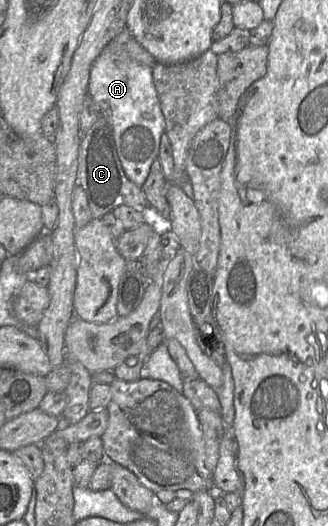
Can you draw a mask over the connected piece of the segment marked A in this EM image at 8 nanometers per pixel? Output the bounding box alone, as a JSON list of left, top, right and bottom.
[88,48,165,187]

